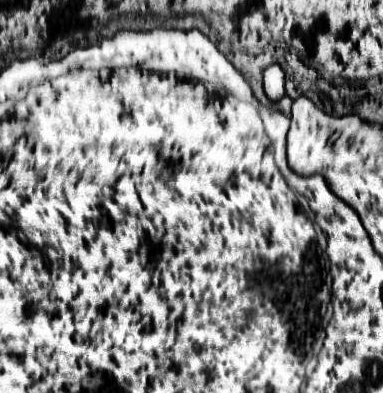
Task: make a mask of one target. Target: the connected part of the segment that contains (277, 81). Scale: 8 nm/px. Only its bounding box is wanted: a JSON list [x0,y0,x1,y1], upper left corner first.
[263,65,285,103]

